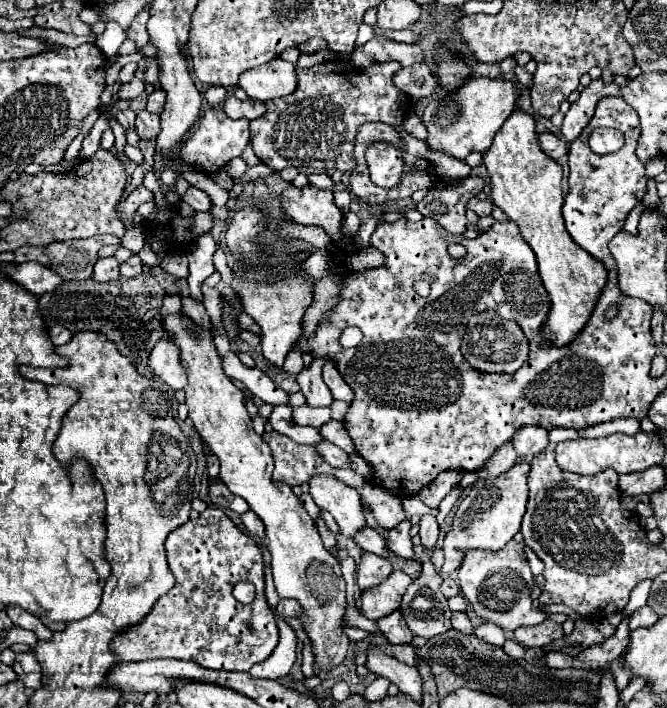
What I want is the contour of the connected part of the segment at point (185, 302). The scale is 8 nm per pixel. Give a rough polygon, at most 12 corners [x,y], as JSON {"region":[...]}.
{"region":[[178,279],[182,313],[212,331],[204,303],[190,295],[186,279]]}

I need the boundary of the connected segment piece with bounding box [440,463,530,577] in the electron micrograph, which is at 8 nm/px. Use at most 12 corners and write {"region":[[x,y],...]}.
{"region":[[528,463],[478,479],[444,537],[442,577],[520,531]]}

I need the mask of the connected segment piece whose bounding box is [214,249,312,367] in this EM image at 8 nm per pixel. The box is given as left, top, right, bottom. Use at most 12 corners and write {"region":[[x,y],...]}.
{"region":[[214,265],[262,329],[262,353],[282,367],[302,333],[312,281],[266,285]]}

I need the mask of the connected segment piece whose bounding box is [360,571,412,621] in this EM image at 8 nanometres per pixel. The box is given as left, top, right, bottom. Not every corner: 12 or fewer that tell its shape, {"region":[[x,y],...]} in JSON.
{"region":[[392,571],[360,595],[362,615],[376,619],[396,611],[412,579]]}

